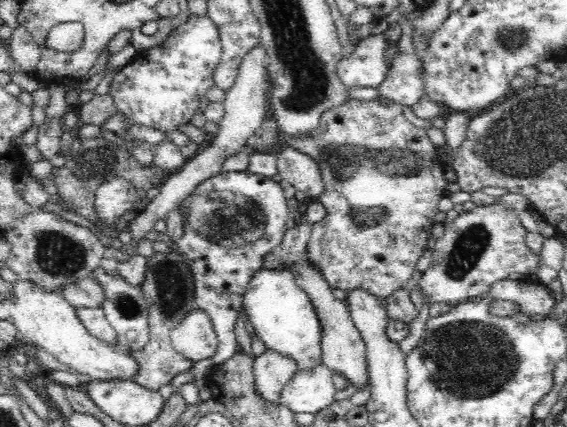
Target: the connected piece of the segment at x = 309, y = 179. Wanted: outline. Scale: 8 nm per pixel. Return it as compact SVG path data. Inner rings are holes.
M281 148L275 154L275 163L280 179L286 179L298 191L304 191L309 197L322 193L322 172L310 156L294 148Z

